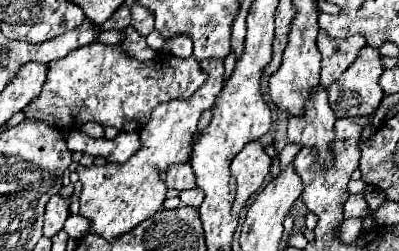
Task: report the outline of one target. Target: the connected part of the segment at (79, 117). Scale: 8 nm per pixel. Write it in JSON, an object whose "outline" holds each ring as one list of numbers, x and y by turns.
{"outline":[[90,43,68,53,68,57,62,57,60,61,52,61,48,65,48,75,46,75,42,93,24,107,24,113,26,113,26,119,42,119,60,131,78,131,84,123,96,121,104,127,110,125,110,127,116,127,118,131,138,133,140,129,144,129,144,125,148,125,152,117,152,109,156,105,166,103,170,99,190,99,206,79,208,75,204,75,204,71,200,69,200,63,192,57,180,59,170,53,158,53,152,61,142,63,122,53,116,45]]}

